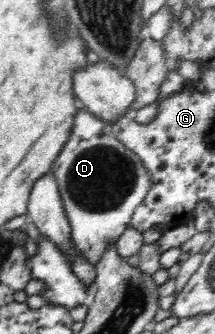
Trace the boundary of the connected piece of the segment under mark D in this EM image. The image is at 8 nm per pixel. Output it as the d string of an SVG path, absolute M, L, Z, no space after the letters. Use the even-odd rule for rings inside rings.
M78 105L71 122L72 127L67 140L49 171L56 178L61 202L71 229L68 236L71 251L77 251L83 261L96 267L102 255L115 245L126 229L131 228L133 213L152 187L152 176L150 176L150 170L142 163L142 158L136 152L126 148L126 145L114 135L112 126L102 122L84 106Z

